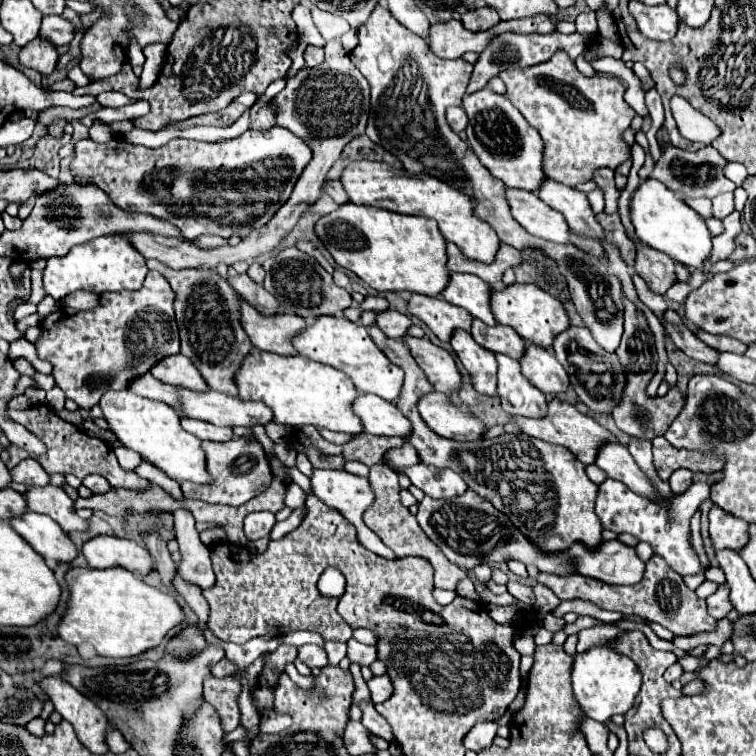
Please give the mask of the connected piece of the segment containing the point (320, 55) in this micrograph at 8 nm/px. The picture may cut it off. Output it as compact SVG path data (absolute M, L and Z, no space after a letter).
M306 47L304 57L306 57L306 67L316 67L316 65L320 65L324 61L324 49L320 49L320 47Z

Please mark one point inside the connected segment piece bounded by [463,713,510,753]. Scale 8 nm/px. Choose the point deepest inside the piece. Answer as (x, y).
(480, 738)

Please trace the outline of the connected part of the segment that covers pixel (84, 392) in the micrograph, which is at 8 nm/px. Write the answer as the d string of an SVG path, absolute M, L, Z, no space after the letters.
M148 271L144 285L138 291L104 293L100 295L100 305L92 311L70 311L62 307L48 315L40 325L42 337L36 343L36 351L40 359L52 363L52 377L56 379L56 385L66 393L66 397L76 401L80 409L90 411L100 401L100 395L104 395L104 391L122 391L128 387L128 379L136 379L136 375L150 373L152 363L160 363L160 359L180 353L180 337L174 319L172 293L174 291L170 283L158 271Z

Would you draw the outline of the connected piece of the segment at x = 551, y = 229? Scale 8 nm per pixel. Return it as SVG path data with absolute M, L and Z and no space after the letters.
M506 189L506 197L510 203L512 215L530 235L548 239L552 243L570 241L570 227L564 215L548 207L534 193L520 191L520 189Z

